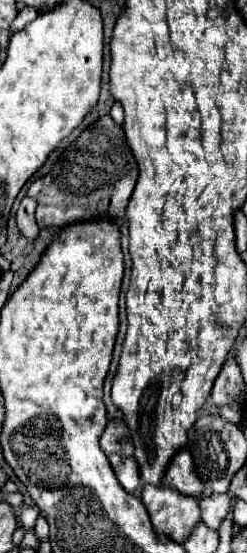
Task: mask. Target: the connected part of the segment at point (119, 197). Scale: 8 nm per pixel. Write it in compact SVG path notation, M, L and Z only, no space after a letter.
M102 116L94 126L86 128L76 142L72 142L54 168L30 184L28 196L36 198L36 222L40 228L62 228L72 222L90 218L114 218L118 222L126 216L126 206L136 186L138 166L128 150L124 130L110 116Z

